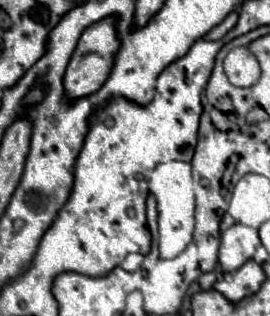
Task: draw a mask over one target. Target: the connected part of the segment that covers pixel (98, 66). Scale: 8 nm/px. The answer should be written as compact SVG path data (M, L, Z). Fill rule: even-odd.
M104 17L98 23L90 25L82 33L82 37L78 41L78 47L76 47L76 51L74 51L74 55L68 63L68 69L66 69L66 75L64 75L66 95L70 99L74 99L74 97L84 97L84 95L90 95L90 93L98 91L110 75L110 69L112 69L114 55L116 55L118 47L120 47L120 37L118 37L114 17Z

